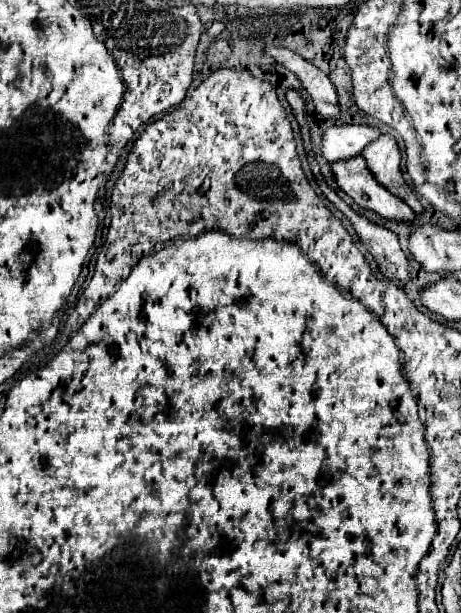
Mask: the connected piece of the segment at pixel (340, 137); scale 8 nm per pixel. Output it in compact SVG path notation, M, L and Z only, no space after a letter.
M333 124L323 134L323 156L333 160L347 160L359 156L367 144L381 136L379 128L365 124Z

